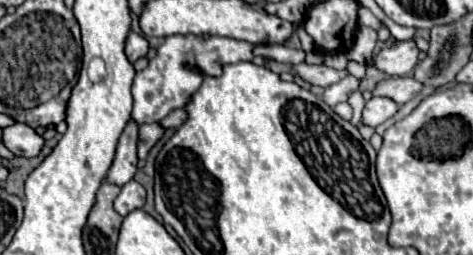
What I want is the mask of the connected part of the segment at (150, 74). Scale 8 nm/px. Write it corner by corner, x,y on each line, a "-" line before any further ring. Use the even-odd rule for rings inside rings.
185,34
185,36
169,36
165,42
157,48
157,56
149,60
147,68
135,74
133,80
133,112
131,112
131,122
137,126
159,122
165,118
171,110
183,108
187,100
197,92
197,88
203,82
203,74
207,76
219,76
223,64
233,64
241,60
251,60
255,44
235,40
235,38
223,38
223,36
211,36
211,38
201,38
195,34
-
189,62
195,70
185,70
183,64

